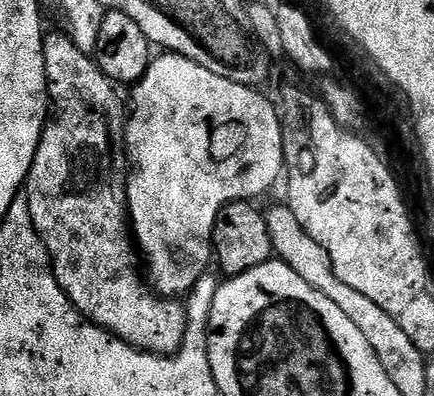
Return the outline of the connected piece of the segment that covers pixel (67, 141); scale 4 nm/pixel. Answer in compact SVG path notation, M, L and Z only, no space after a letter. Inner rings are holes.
M47 32L42 38L51 106L46 130L42 133L36 159L24 186L24 195L32 211L32 223L40 235L43 250L50 258L58 286L86 320L113 333L133 349L173 355L182 346L186 334L188 309L181 300L155 293L141 276L138 278L134 274L134 264L139 264L140 254L126 208L128 162L124 156L124 113L122 117L119 90L115 82L104 75L97 60L80 51L69 32L61 32Z

